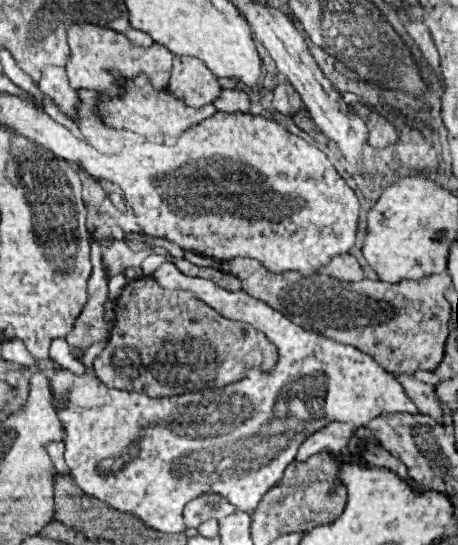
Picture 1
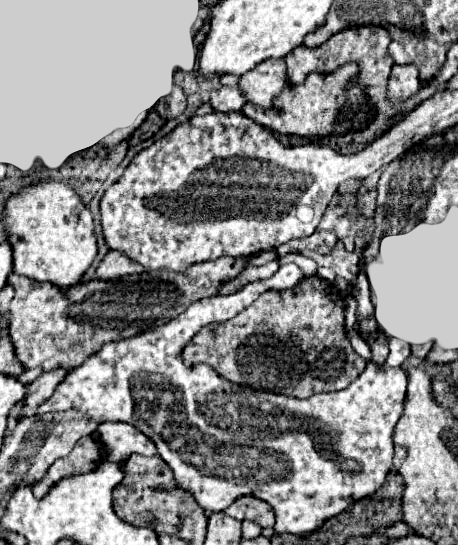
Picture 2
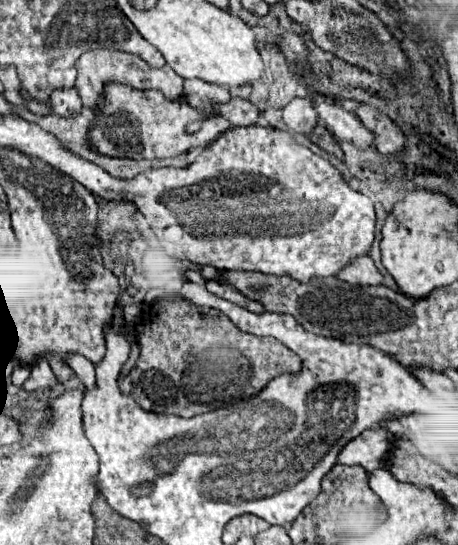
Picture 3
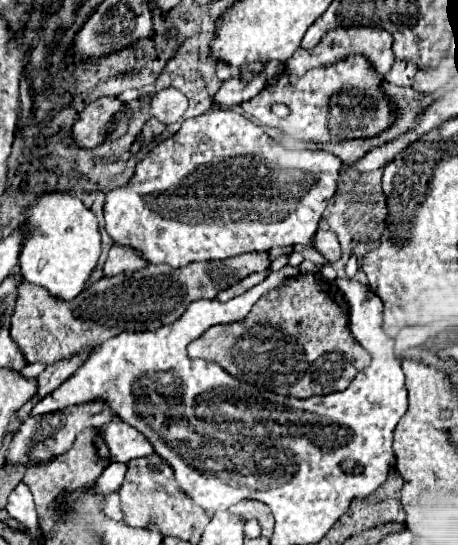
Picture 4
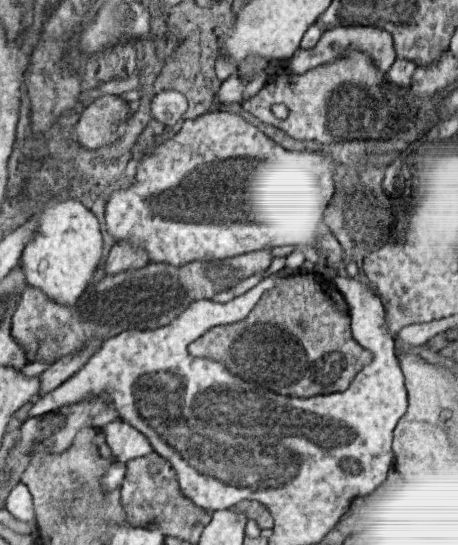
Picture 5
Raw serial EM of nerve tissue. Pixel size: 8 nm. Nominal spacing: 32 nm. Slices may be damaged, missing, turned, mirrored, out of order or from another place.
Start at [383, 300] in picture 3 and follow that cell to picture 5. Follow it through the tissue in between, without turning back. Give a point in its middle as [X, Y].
[147, 298]

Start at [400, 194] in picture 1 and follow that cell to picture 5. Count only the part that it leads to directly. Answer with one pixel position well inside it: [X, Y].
[61, 260]

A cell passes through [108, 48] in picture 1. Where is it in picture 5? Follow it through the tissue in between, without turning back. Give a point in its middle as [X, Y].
[377, 42]

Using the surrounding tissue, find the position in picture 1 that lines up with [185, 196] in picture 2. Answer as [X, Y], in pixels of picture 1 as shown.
[272, 196]

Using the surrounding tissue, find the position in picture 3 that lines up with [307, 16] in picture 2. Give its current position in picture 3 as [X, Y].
[158, 36]

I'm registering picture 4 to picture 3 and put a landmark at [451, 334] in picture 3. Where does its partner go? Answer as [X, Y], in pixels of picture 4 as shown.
[33, 331]

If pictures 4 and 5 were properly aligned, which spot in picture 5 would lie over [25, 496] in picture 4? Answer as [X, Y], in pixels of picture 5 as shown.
[25, 496]

